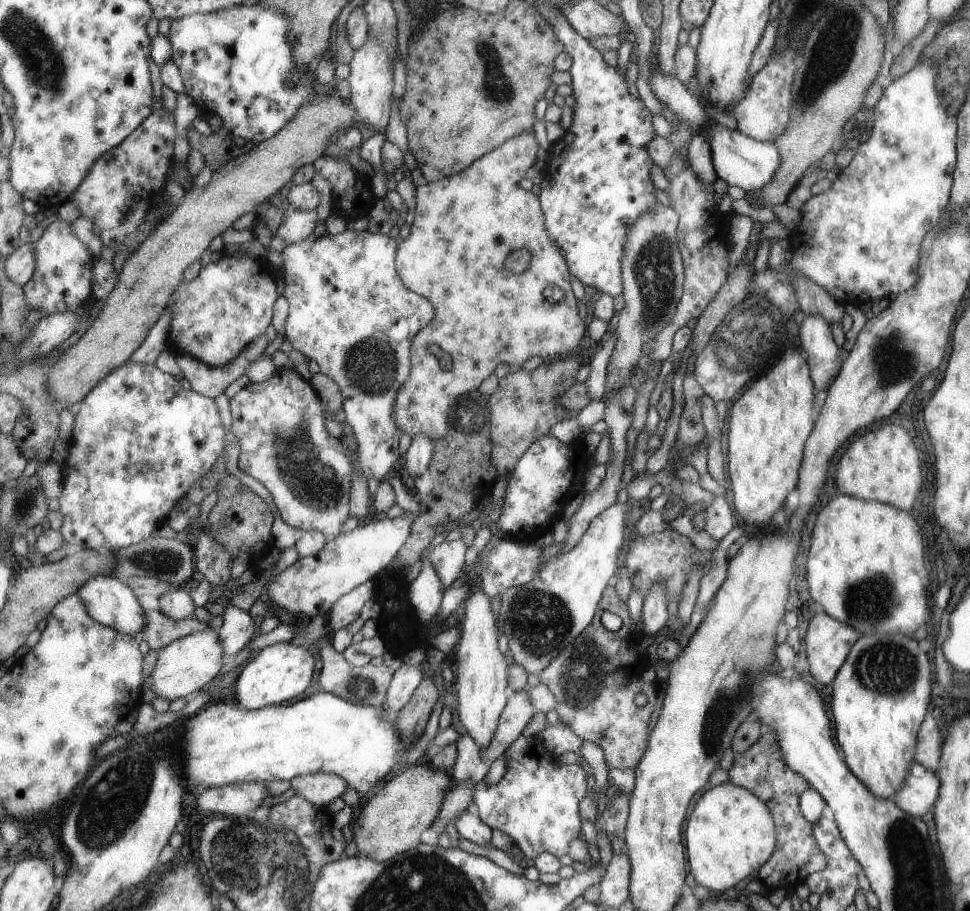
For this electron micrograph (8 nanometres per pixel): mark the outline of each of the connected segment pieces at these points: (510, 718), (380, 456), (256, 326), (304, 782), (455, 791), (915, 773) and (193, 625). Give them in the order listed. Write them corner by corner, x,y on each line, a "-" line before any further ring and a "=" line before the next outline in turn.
526,688
516,690
507,701
499,717
498,729
494,738
479,752
482,762
490,763
503,754
503,751
519,736
535,710
529,700
=
349,225
338,235
323,235
313,240
293,243
282,251
285,261
289,316
285,338
306,358
315,360
320,372
327,374
341,387
347,422
357,440
358,461
362,475
383,480
383,474
399,458
397,442
400,432
393,418
393,406
402,382
409,376
410,344
415,334
434,316
434,307
427,299
410,291
399,278
394,262
395,240
388,235
373,234
362,225
=
240,253
225,255
215,262
207,263
197,278
191,282
183,281
174,290
169,301
173,320
169,333
167,350
176,355
181,351
192,354
195,358
212,367
224,367
233,362
241,351
258,336
265,334
273,322
275,302
279,300
277,276
274,268
263,258
253,259
=
318,772
299,775
291,780
291,788
296,794
303,795
309,802
317,806
327,806
333,800
342,797
350,784
335,773
=
457,783
447,796
442,800
442,808
439,809
439,816
435,819
434,825
421,835
421,842
435,845
437,836
443,832
445,825
455,820
463,811
466,810
467,804
472,801
470,787
473,785
464,785
=
918,762
909,766
905,782
894,794
892,801
907,814
930,814
938,797
939,777
935,770
925,768
=
158,611
146,612
147,624
139,640
145,640
151,649
161,650
180,638
199,631
210,631
209,624
195,619
193,616
176,621
165,613

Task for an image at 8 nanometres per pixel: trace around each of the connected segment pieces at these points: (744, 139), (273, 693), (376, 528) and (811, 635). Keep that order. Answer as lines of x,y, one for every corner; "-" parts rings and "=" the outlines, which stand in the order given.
717,123
706,126
706,139
717,178
721,178
729,186
739,186
746,194
769,182
779,166
780,154
772,142
755,140
742,132
727,129
=
290,642
269,645
245,667
235,684
234,703
252,711
293,700
309,688
315,674
315,664
315,656
306,647
297,647
=
411,512
392,519
378,516
376,520
366,521
352,531
341,533
331,539
319,554
298,558
281,572
268,587
267,601
295,615
310,618
317,614
326,616
343,595
355,587
367,588
372,578
381,574
407,540
414,518
=
821,610
816,612
803,639
811,676
824,685
833,681
859,637
859,632
847,623
839,622

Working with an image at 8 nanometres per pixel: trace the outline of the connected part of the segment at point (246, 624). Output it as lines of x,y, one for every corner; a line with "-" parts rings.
231,604
226,608
222,622
218,635
226,652
225,659
230,660
256,636
258,623
249,611

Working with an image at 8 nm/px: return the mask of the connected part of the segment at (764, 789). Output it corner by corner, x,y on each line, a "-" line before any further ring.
765,728
761,736
745,752
735,754
728,780
733,784
751,791
771,813
776,830
775,850
769,860
754,876
768,891
783,888
787,894
795,890
796,885
803,884
809,874
823,870
826,858
819,850
812,834
812,824
801,816
798,798
800,792
810,787
810,784
784,763
782,752
778,745
778,735
773,729

